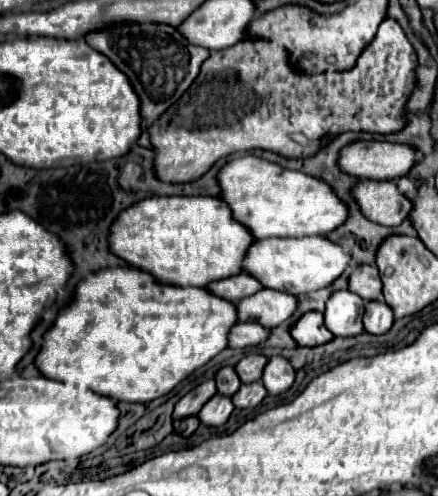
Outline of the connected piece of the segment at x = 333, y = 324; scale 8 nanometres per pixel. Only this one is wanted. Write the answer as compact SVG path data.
M335 291L325 307L325 327L335 337L355 337L365 333L363 305L365 301L359 295L351 291Z

